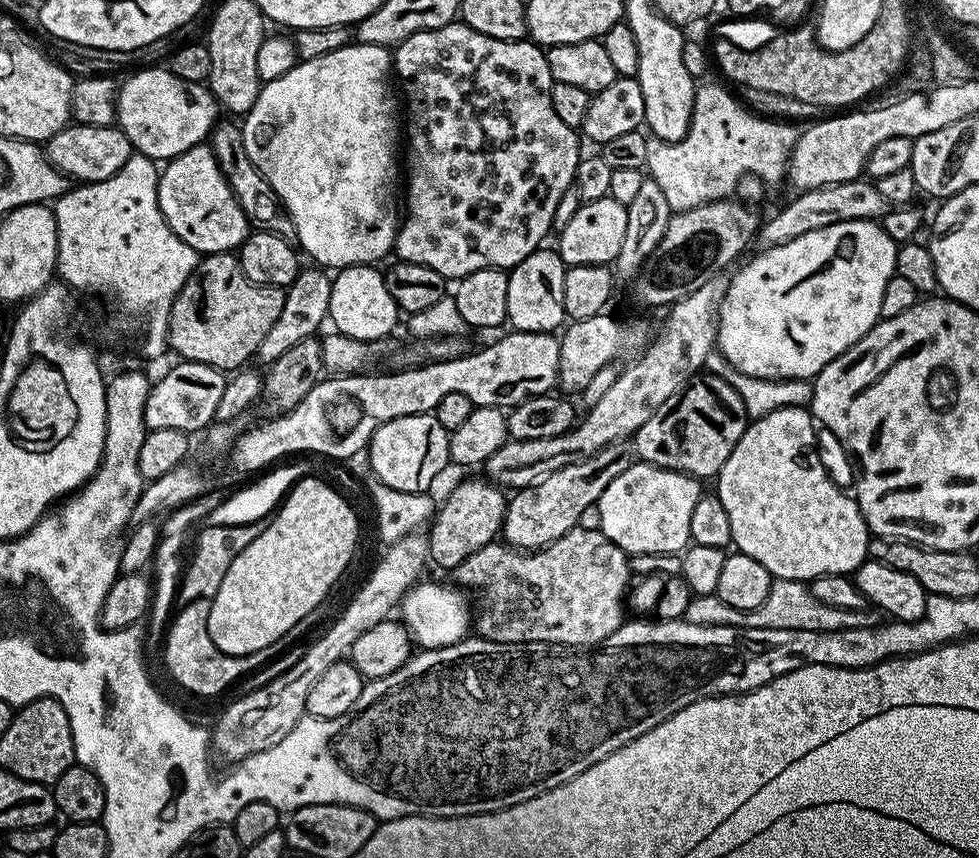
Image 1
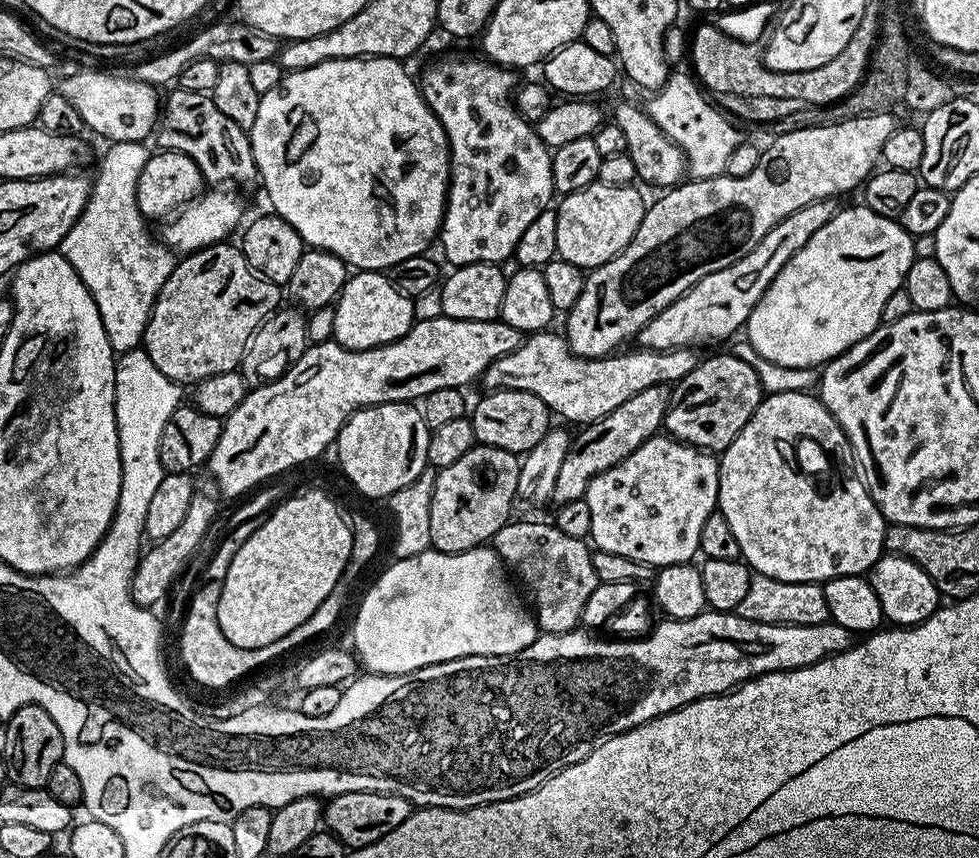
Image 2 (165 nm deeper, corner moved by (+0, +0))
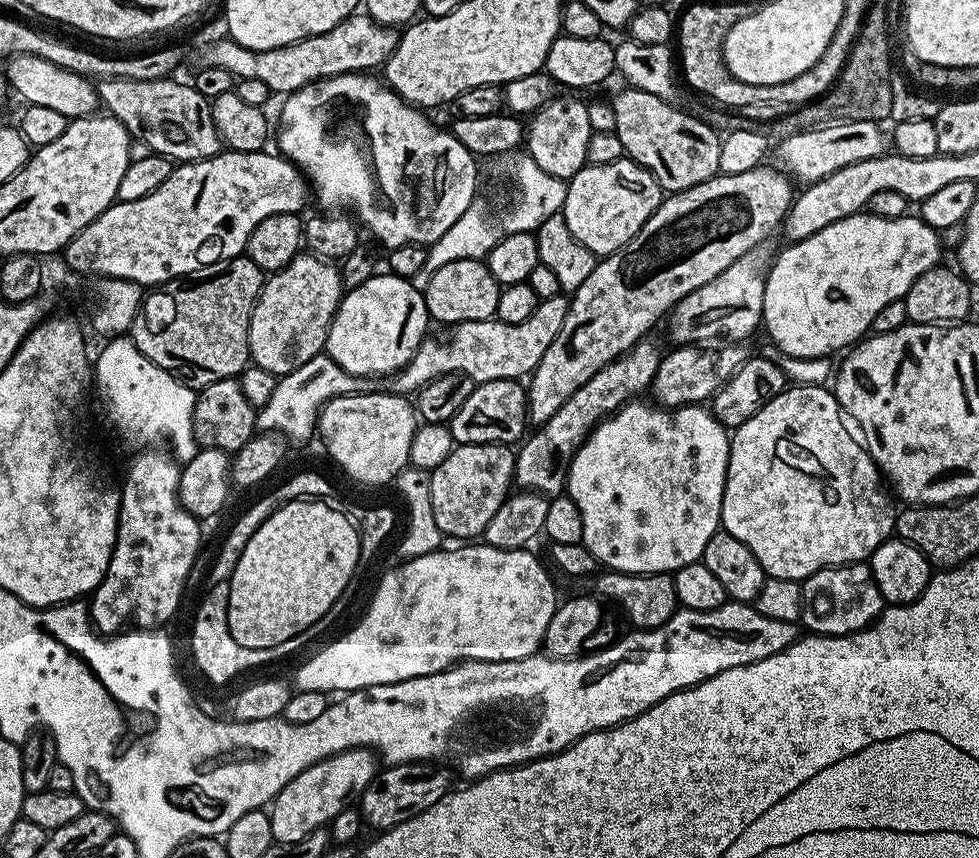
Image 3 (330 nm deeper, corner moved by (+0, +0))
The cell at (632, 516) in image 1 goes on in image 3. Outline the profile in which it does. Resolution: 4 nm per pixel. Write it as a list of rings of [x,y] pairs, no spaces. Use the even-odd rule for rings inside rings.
[[[629,402],[618,412],[613,412],[606,420],[601,420],[593,428],[584,444],[568,462],[568,482],[566,494],[578,506],[582,514],[582,543],[588,547],[590,554],[594,554],[597,565],[613,572],[634,572],[637,574],[651,574],[662,572],[671,574],[682,566],[697,563],[706,550],[706,542],[721,527],[720,511],[724,497],[724,479],[728,469],[728,455],[730,454],[730,432],[724,425],[719,424],[707,407],[695,404],[685,404],[682,408],[667,409],[648,404]]]

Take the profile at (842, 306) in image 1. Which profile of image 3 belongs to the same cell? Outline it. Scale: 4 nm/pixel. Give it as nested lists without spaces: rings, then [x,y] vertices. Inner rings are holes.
[[[857,214],[818,230],[810,238],[789,243],[789,248],[785,252],[783,249],[768,269],[763,331],[768,331],[779,351],[794,358],[831,357],[839,348],[851,349],[871,329],[874,314],[878,314],[882,306],[903,300],[919,276],[941,263],[940,240],[936,236],[939,236],[937,229],[916,214],[905,214],[893,220]]]

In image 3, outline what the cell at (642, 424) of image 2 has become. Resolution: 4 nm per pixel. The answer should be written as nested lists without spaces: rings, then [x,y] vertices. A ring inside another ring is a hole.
[[[720,342],[715,346],[682,344],[673,347],[673,352],[665,351],[652,379],[651,399],[659,407],[669,410],[682,408],[685,404],[700,406],[711,401],[716,392],[722,390],[722,386],[726,386],[729,378],[750,358],[750,352],[744,347],[740,342]]]

